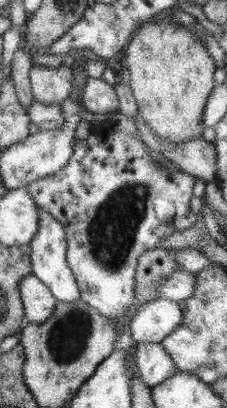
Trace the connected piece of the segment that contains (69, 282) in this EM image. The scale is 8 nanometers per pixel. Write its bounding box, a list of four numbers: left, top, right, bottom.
[31,207,80,303]

